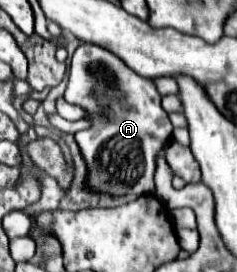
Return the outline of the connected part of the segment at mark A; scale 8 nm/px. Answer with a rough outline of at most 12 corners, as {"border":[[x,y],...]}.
{"border":[[83,42],[65,100],[89,186],[153,194],[173,134],[155,82]]}

